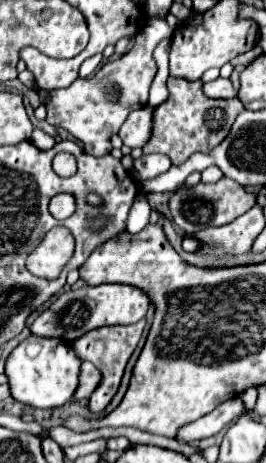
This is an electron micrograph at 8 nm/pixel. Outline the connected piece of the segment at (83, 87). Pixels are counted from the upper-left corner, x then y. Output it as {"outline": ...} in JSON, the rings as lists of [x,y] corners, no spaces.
{"outline":[[[150,18],[146,26],[138,32],[134,48],[126,52],[122,58],[104,64],[92,78],[78,78],[68,88],[52,90],[48,94],[40,92],[40,100],[48,110],[46,120],[58,128],[62,126],[64,130],[68,130],[76,140],[82,142],[88,154],[108,154],[112,150],[110,138],[118,134],[126,116],[132,110],[146,106],[148,88],[156,76],[156,62],[152,58],[152,52],[162,38],[168,38],[172,34],[174,30],[168,26],[166,20]]]}

